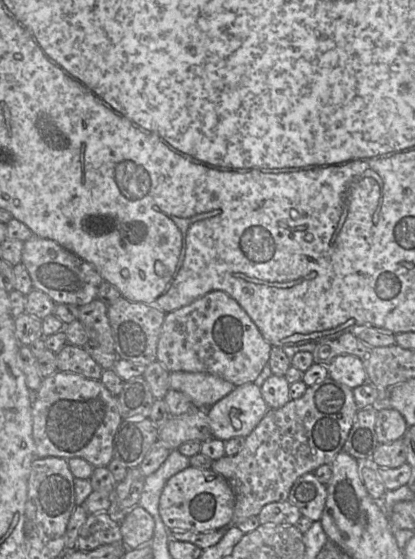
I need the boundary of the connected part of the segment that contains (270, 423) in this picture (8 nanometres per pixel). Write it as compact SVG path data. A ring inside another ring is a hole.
M330 377L307 386L299 399L291 399L278 409L269 409L253 431L245 437L245 445L234 456L213 460L211 470L224 477L234 495L232 524L258 516L262 507L288 500L295 481L324 464L331 464L353 426L358 408L353 389Z

